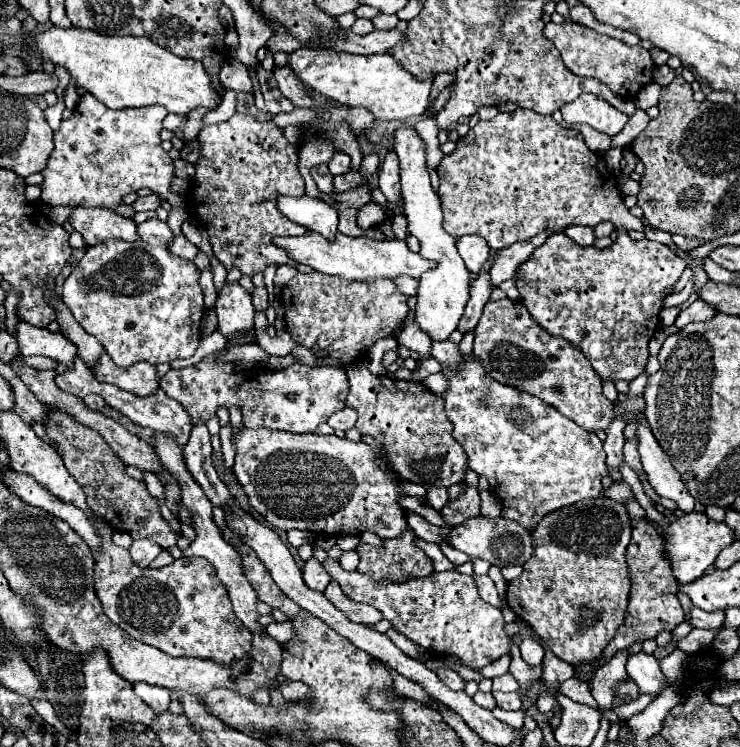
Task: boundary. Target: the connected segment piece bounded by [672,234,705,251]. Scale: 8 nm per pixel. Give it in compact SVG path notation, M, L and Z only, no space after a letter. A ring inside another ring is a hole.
M673 234L672 239L677 247L682 251L692 250L705 243L704 240L697 238L686 238L679 234Z

